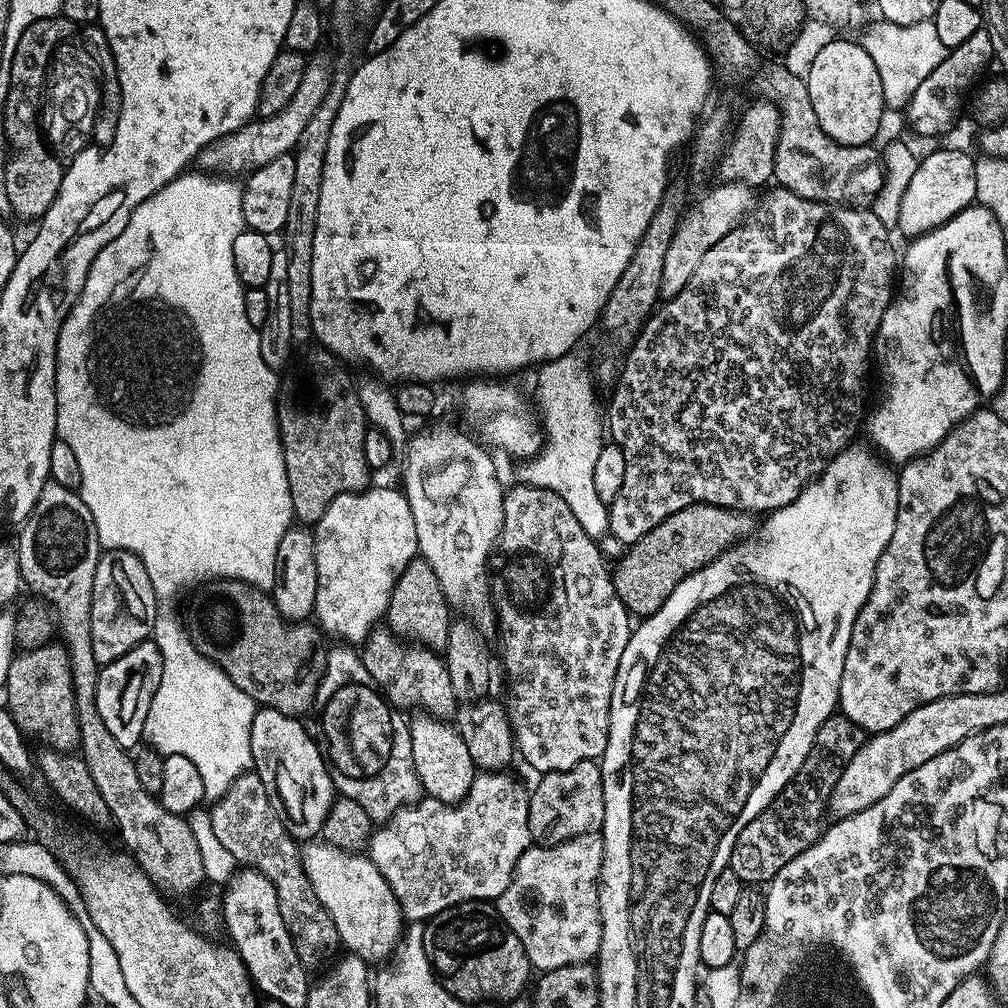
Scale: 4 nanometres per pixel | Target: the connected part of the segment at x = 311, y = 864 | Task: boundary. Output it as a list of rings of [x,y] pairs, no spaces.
[[[320,838],[303,845],[300,860],[304,863],[304,873],[318,902],[322,902],[322,906],[328,911],[338,930],[341,945],[349,953],[361,956],[364,961],[387,961],[395,953],[396,945],[399,944],[400,937],[404,935],[406,921],[394,890],[390,890],[390,886],[386,882],[386,878],[382,878],[378,866],[374,866],[367,855],[359,852],[347,852]]]

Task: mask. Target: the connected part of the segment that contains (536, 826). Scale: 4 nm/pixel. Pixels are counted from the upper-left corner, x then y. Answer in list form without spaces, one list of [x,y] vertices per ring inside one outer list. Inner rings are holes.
[[[583,760],[578,762],[578,766],[570,766],[570,770],[543,773],[537,780],[540,781],[537,782],[536,789],[531,789],[528,798],[533,841],[555,846],[603,829],[602,774],[597,761]]]

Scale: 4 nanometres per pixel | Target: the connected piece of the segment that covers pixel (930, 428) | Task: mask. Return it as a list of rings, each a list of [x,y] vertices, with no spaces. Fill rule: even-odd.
[[[969,206],[950,217],[945,224],[916,237],[907,245],[909,248],[904,252],[904,272],[902,268],[904,289],[895,293],[888,309],[882,314],[882,322],[874,341],[874,368],[880,371],[880,401],[877,402],[872,417],[871,412],[867,417],[866,428],[868,424],[868,436],[873,440],[871,443],[885,461],[903,466],[909,460],[931,452],[948,437],[952,427],[981,407],[980,392],[985,398],[991,398],[1000,389],[1001,382],[1006,378],[1006,352],[998,350],[1006,348],[998,348],[994,336],[980,334],[980,358],[952,358],[952,350],[958,347],[960,340],[976,337],[966,334],[966,316],[975,316],[974,310],[977,309],[974,308],[974,302],[968,302],[967,298],[972,298],[972,290],[968,290],[968,278],[964,276],[994,276],[1002,262],[1000,247],[1004,244],[1003,232],[994,214],[983,207]],[[986,248],[994,250],[994,264],[988,264]],[[948,300],[952,300],[956,308],[948,308]],[[968,376],[977,389],[968,388]]]

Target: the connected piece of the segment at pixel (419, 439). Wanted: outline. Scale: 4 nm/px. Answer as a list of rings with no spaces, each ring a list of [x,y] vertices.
[[[428,428],[417,436],[415,433],[410,440],[407,459],[402,464],[402,491],[410,502],[410,514],[414,514],[414,530],[418,530],[420,547],[419,559],[434,566],[434,574],[438,574],[438,586],[442,586],[442,594],[449,605],[455,611],[457,608],[460,611],[457,613],[471,620],[481,632],[491,634],[492,631],[497,631],[498,621],[492,603],[490,557],[500,536],[506,488],[505,485],[500,485],[500,480],[496,477],[493,453],[483,443],[469,436],[456,428]]]

